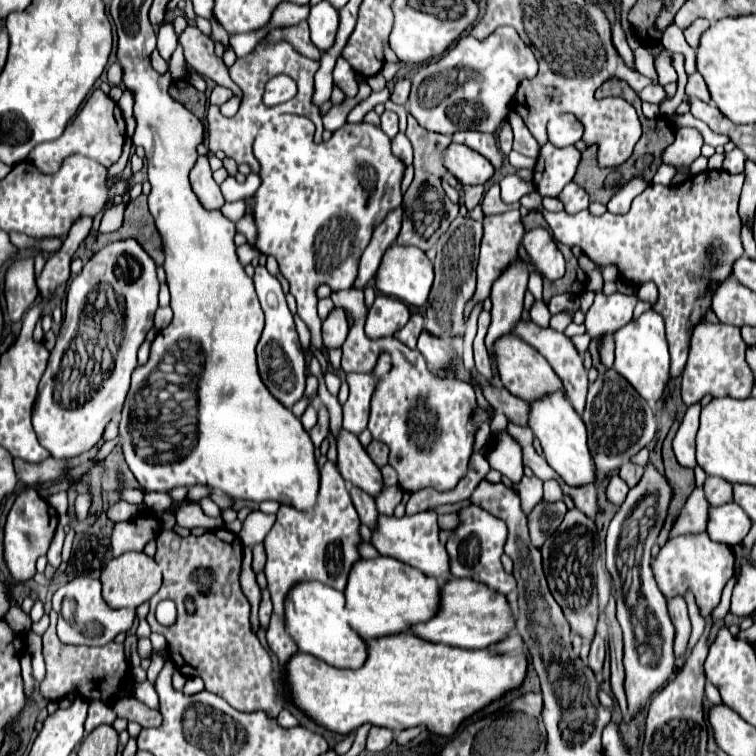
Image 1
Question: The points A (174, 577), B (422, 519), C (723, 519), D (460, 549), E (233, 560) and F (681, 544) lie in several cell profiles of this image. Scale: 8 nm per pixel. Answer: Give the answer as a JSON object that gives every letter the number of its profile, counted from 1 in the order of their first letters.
{"A":1,"B":2,"C":3,"D":4,"E":1,"F":5}

